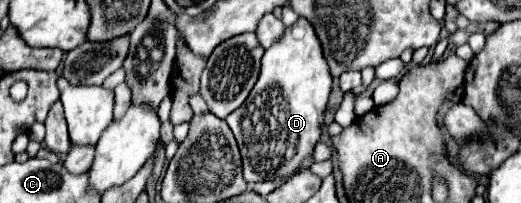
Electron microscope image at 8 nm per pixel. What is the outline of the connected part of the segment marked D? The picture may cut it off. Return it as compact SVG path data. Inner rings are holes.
M299 18L293 26L285 28L279 42L265 50L257 84L247 102L227 116L243 156L243 178L249 186L291 176L301 168L303 158L313 152L321 136L331 86L333 76L323 58L315 28L305 18Z

